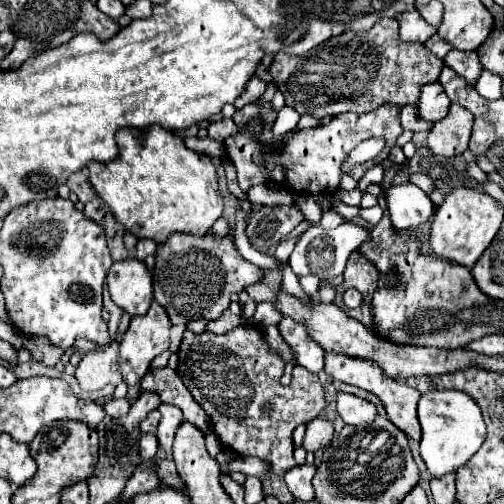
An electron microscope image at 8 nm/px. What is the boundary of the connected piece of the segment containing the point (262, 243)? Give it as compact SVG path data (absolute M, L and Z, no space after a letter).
M274 206L260 208L250 214L246 234L250 244L256 250L270 250L280 244L284 236L288 236L302 222L302 212L294 210L294 206Z

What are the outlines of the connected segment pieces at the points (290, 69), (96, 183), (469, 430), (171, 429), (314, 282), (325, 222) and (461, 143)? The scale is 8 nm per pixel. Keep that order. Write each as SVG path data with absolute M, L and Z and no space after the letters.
M380 18L368 32L342 32L336 38L330 38L318 44L304 56L290 56L290 54L276 54L274 62L270 64L268 72L272 74L278 90L284 94L286 104L298 110L298 114L312 114L318 118L324 116L338 116L344 112L366 114L376 110L382 104L418 104L418 96L424 84L436 82L444 62L434 56L424 44L420 42L404 42L398 38L398 20L396 18Z
M150 126L144 136L138 136L134 130L120 130L116 134L116 142L120 146L118 160L108 164L94 162L88 166L90 184L94 186L96 194L108 204L116 222L126 226L126 230L132 232L136 238L150 238L156 244L164 244L174 232L186 232L194 236L204 236L210 232L212 224L222 214L224 202L218 192L216 168L206 154L188 150L180 136L160 126Z
M428 390L420 396L418 418L422 424L420 454L428 466L428 472L438 478L448 472L456 472L464 466L482 446L486 438L486 424L478 404L458 390Z
M162 403L162 406L160 406L158 410L160 410L160 414L162 414L162 420L160 420L160 426L158 426L156 436L158 436L160 446L164 448L166 460L172 460L174 432L176 432L176 428L180 426L180 422L182 422L184 418L182 418L180 408L178 408L178 406L172 406L172 404Z
M302 276L302 278L298 278L300 280L300 286L302 286L302 290L306 292L306 294L310 294L312 298L316 298L316 294L318 294L318 278L314 278L314 276Z
M328 210L328 212L322 214L320 226L324 226L324 228L336 228L336 226L340 226L342 222L344 222L344 218L342 218L336 210Z
M452 104L446 118L434 124L428 134L428 146L438 156L460 156L468 148L474 116L460 104Z

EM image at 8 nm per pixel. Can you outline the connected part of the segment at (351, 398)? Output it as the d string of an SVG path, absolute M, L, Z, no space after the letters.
M338 392L336 402L338 402L338 414L346 424L366 424L372 422L376 416L376 406L354 394Z

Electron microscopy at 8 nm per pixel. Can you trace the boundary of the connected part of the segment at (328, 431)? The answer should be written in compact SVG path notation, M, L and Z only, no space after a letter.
M322 416L314 418L308 428L306 428L306 436L304 436L304 448L308 452L316 452L320 448L324 448L334 436L334 424Z

